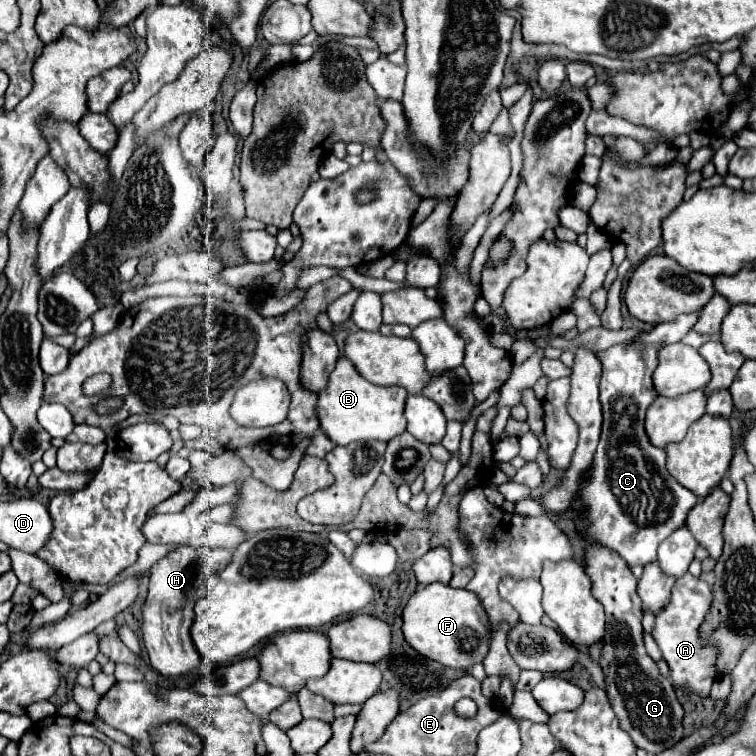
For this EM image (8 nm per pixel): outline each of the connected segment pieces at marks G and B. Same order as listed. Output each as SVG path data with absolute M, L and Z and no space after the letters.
M587 544L585 572L593 582L593 596L603 604L607 616L607 632L599 664L605 674L605 690L611 708L637 748L659 754L683 738L683 708L675 696L673 684L659 674L657 664L643 646L643 612L641 598L635 592L637 580L617 552L601 548L599 544Z
M339 358L335 370L329 374L327 386L317 394L317 416L321 430L337 444L345 446L355 440L391 440L393 436L401 434L405 430L405 408L407 390L399 386L383 388L377 384L371 384L359 376L359 372L353 368L353 364L347 358Z

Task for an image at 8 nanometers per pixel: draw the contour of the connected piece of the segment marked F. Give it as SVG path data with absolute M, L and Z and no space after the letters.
M439 582L417 588L409 598L403 608L403 636L417 654L455 670L469 670L473 664L483 662L491 642L487 614L479 598L469 590L451 588Z

